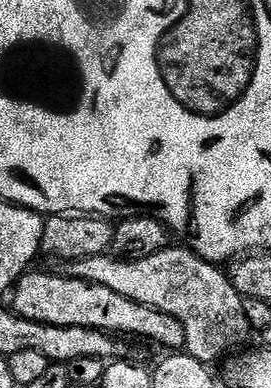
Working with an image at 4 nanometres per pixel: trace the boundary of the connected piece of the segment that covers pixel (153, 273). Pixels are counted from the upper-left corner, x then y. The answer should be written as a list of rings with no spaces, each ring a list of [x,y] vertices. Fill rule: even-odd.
[[[169,245],[163,251],[154,253],[154,257],[146,257],[143,261],[122,261],[105,253],[73,259],[67,267],[67,274],[71,278],[94,285],[106,285],[106,289],[114,289],[114,293],[122,293],[122,297],[138,301],[138,305],[170,313],[174,321],[182,321],[182,329],[186,329],[184,351],[203,363],[219,364],[225,357],[243,348],[243,343],[250,336],[244,296],[234,289],[227,274],[217,264],[207,263],[188,250],[187,246]]]

